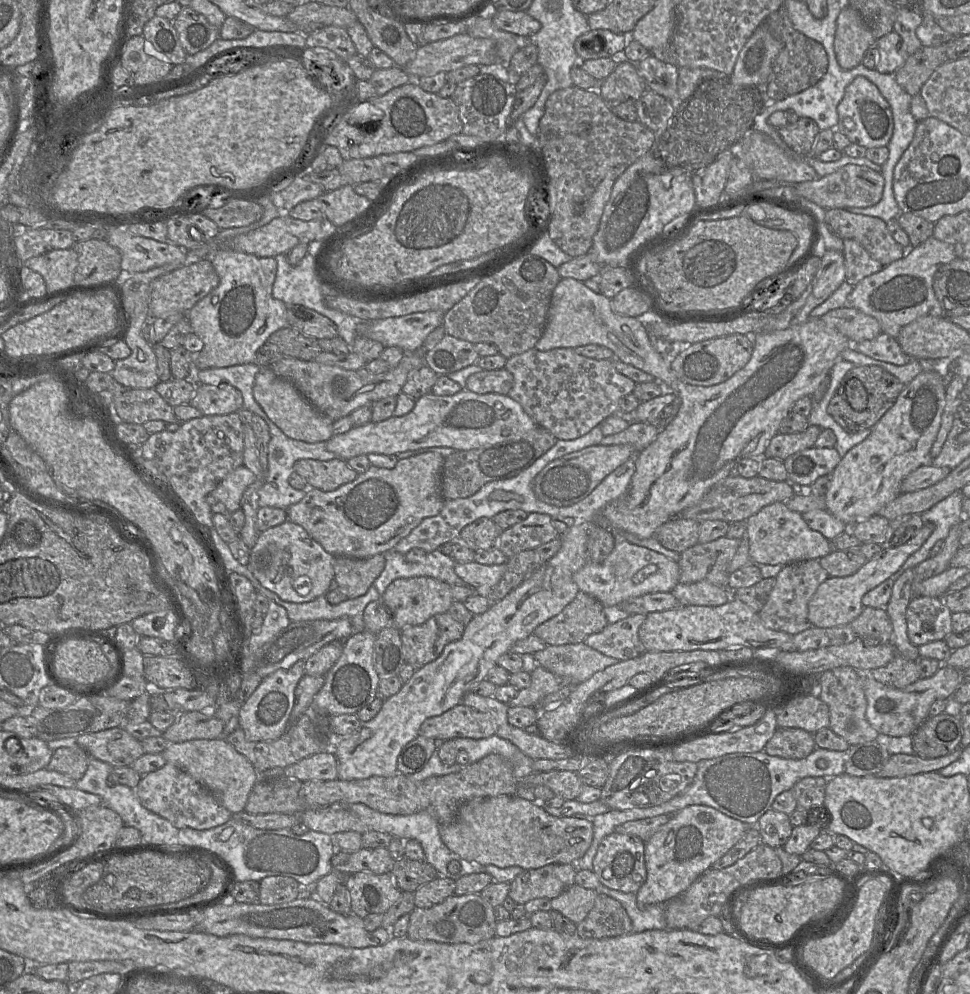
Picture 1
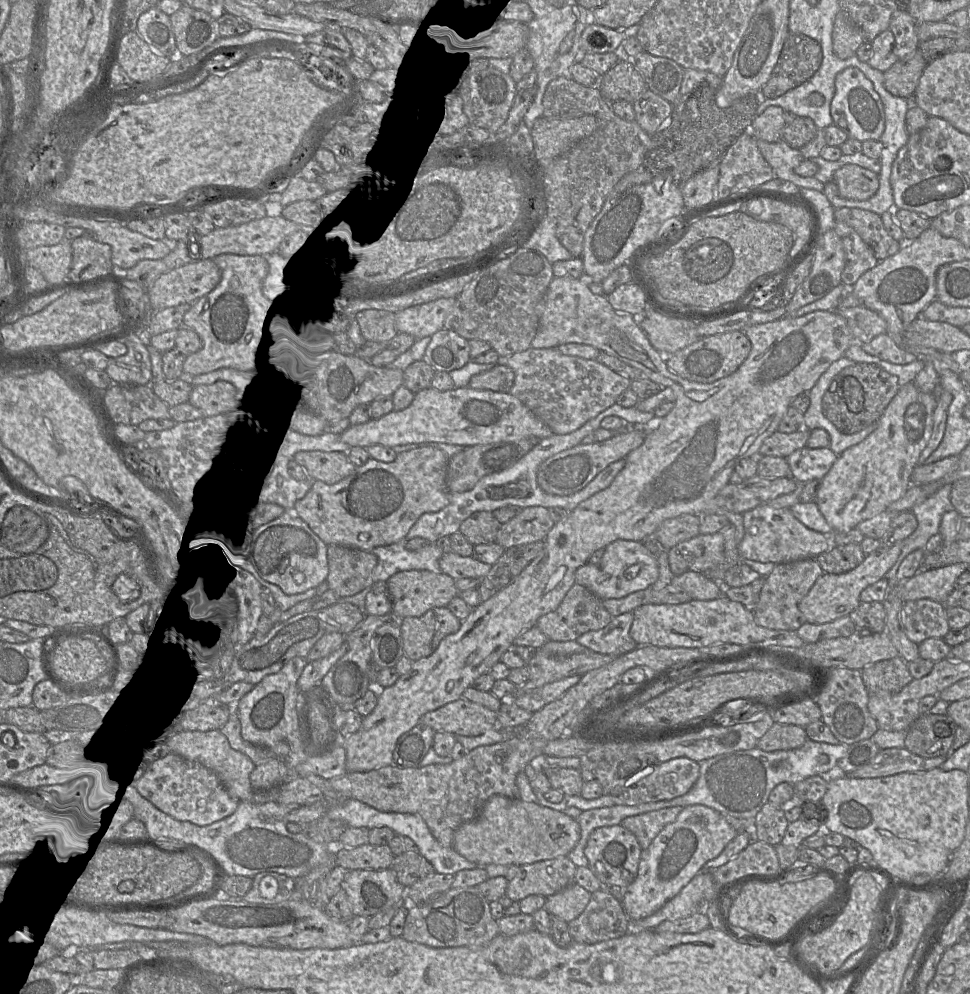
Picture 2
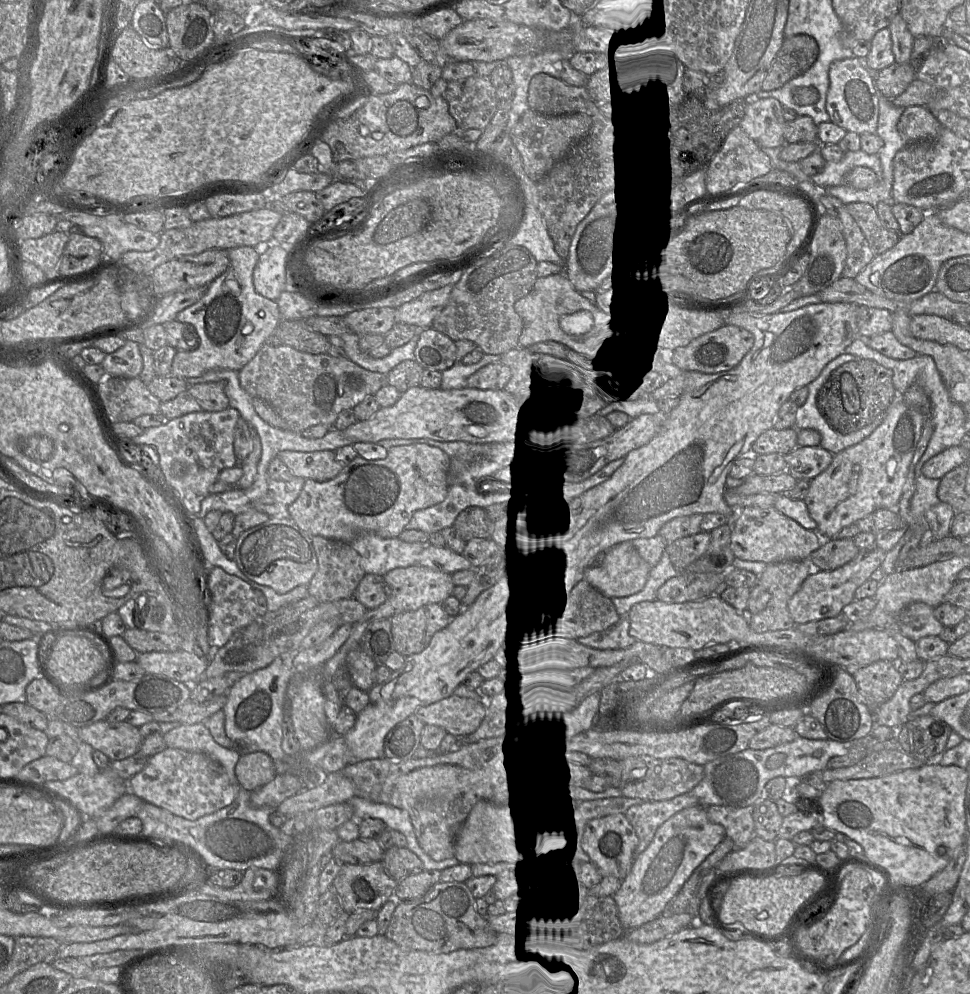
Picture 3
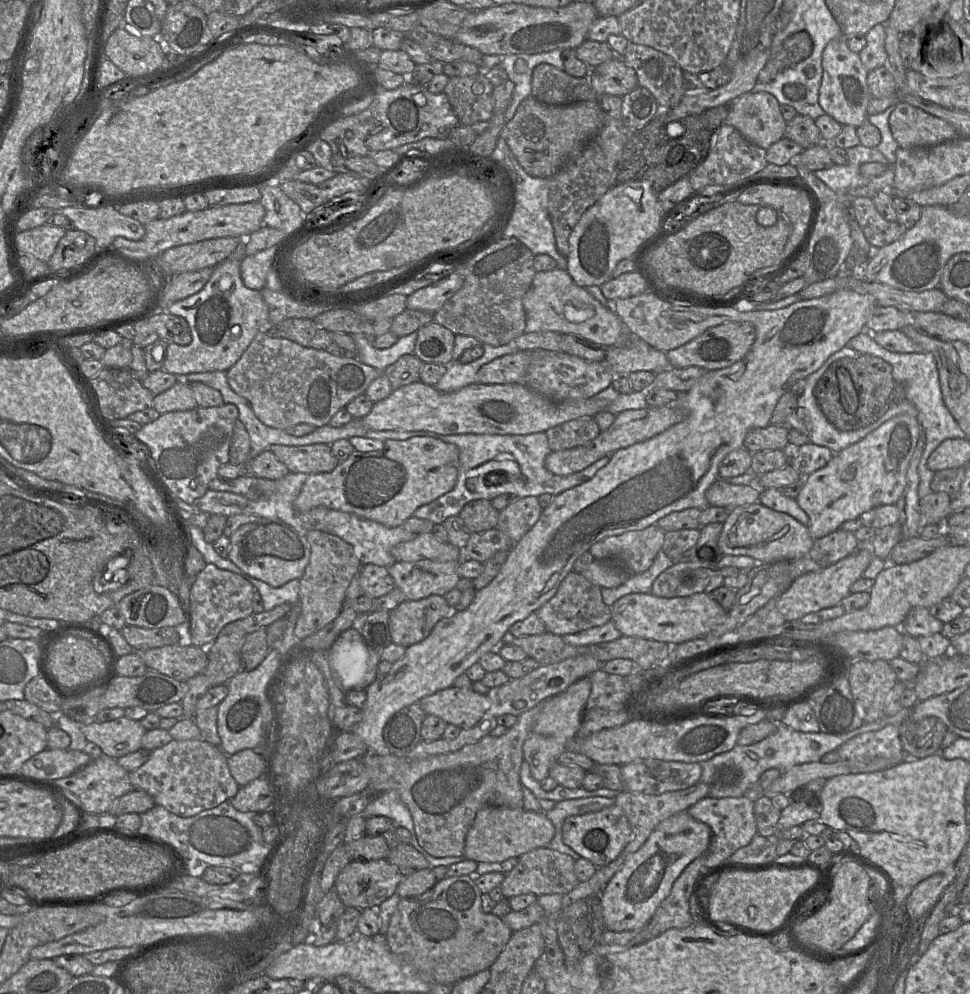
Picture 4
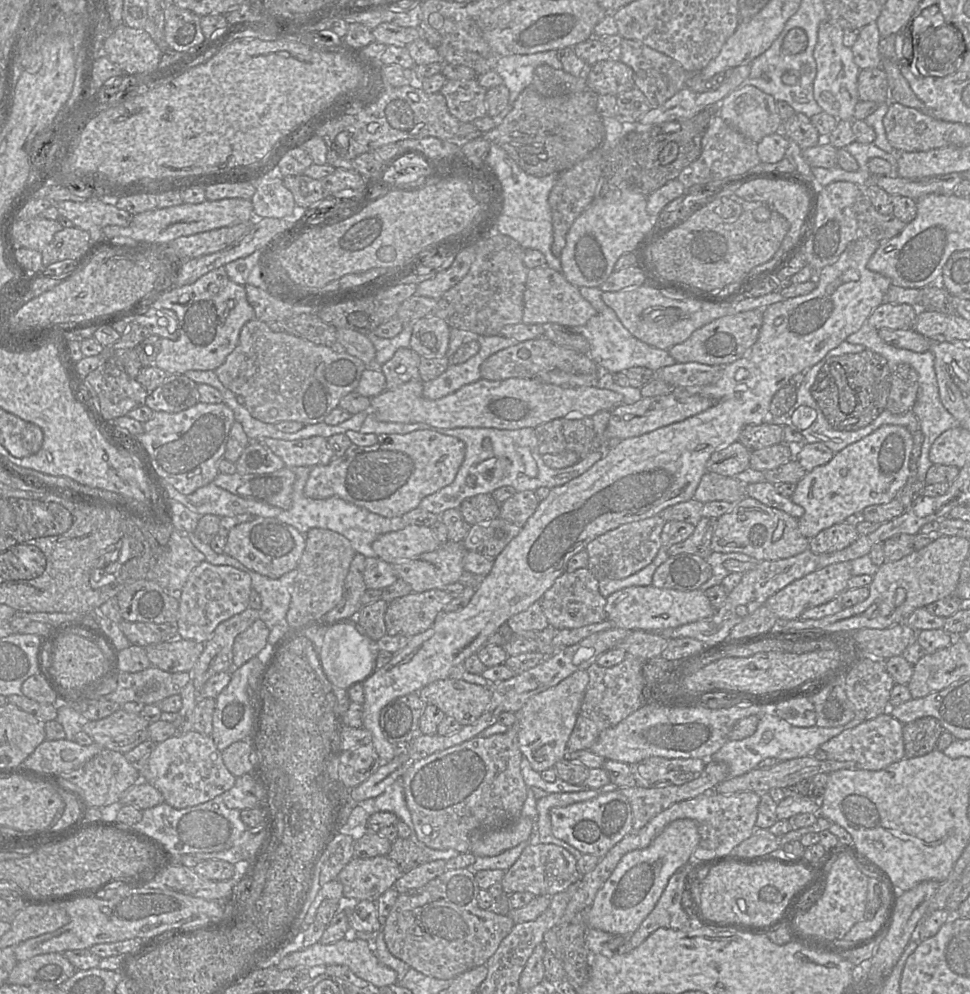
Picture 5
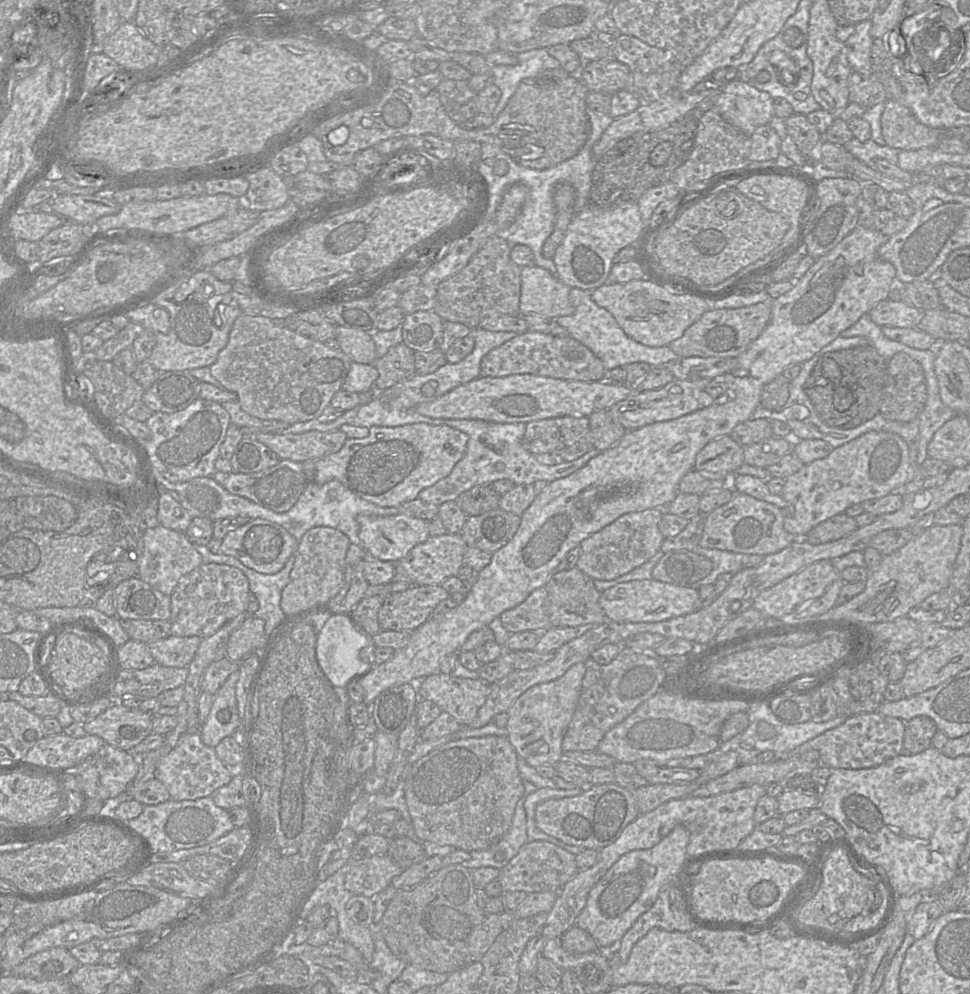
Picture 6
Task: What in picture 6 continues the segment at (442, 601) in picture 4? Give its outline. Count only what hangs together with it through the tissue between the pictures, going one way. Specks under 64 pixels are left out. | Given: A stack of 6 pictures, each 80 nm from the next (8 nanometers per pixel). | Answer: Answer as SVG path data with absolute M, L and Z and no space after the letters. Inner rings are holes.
M412 585L405 591L391 593L385 597L384 603L378 611L378 621L382 630L409 631L412 633L432 617L436 606L449 595L442 585Z

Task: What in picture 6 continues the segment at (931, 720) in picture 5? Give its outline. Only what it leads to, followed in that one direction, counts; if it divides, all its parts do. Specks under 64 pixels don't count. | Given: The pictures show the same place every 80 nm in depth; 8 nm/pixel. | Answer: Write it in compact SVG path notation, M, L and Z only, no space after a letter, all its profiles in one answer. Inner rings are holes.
M917 716L906 722L902 754L918 754L929 748L937 730L935 721L927 716Z

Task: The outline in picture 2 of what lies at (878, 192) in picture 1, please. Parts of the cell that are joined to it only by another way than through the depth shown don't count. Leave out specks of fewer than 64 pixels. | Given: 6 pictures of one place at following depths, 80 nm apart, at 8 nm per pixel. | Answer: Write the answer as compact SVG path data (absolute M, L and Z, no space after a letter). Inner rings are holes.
M847 164L835 171L832 180L842 198L863 201L871 198L879 188L879 176L875 172Z

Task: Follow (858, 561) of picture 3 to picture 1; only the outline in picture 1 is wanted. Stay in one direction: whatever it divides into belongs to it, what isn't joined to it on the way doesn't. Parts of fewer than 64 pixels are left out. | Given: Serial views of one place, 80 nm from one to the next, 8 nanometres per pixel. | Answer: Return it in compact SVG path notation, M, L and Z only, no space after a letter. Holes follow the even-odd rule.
M924 523L916 535L898 547L882 547L882 550L854 574L846 577L828 577L822 582L808 603L808 619L812 626L830 628L850 624L863 610L862 597L870 590L889 579L916 552L934 530L932 523Z

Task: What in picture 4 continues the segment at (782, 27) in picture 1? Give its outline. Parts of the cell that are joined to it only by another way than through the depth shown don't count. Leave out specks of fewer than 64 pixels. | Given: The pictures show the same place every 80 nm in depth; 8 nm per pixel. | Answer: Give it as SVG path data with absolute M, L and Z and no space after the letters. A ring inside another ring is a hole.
M800 31L787 36L777 54L771 54L767 64L760 71L758 82L772 82L780 72L809 58L813 51L814 42L808 32Z

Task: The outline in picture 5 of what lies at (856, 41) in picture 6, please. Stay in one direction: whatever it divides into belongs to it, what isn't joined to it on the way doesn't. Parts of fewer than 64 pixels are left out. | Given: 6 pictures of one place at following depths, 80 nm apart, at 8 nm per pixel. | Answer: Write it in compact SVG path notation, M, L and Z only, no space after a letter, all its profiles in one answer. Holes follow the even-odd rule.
M876 22L859 30L858 39L851 50L854 61L861 70L881 67L883 60L879 51L881 38Z

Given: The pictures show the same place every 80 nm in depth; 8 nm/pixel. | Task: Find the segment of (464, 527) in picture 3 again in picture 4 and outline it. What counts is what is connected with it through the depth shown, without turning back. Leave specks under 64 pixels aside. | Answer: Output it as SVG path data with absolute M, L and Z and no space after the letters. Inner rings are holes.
M480 499L467 503L459 516L463 520L465 528L471 534L495 528L499 511L493 507L491 501Z

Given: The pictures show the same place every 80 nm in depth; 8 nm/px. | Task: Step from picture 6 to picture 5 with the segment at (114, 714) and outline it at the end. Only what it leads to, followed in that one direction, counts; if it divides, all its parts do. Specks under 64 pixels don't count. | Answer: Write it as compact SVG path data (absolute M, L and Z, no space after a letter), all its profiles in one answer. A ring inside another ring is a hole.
M120 708L108 717L84 720L82 729L103 748L126 753L148 738L149 722Z

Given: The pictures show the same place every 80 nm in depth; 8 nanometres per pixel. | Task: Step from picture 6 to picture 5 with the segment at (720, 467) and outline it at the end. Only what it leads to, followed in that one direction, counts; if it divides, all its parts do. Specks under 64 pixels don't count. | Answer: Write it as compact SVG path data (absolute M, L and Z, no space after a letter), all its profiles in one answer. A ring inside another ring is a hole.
M736 441L711 455L706 464L707 472L734 477L750 466L750 454L751 451Z

